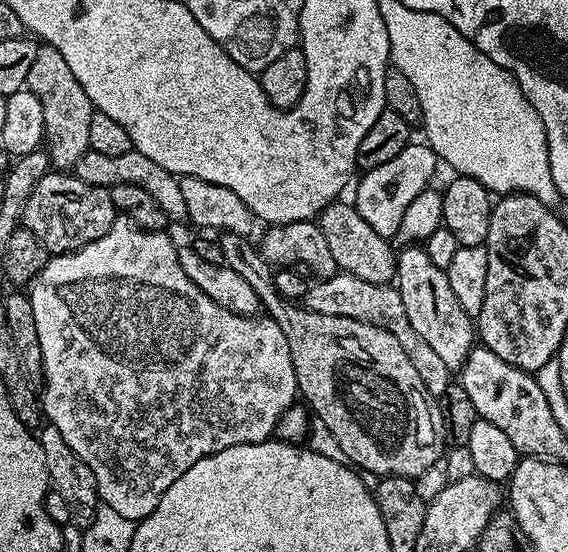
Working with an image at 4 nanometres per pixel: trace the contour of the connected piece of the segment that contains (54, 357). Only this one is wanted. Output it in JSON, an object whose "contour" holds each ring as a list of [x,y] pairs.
{"contour":[[[116,220],[109,228],[109,232],[105,236],[101,236],[101,240],[93,240],[93,244],[85,244],[80,250],[73,250],[70,254],[57,254],[48,257],[43,271],[36,278],[31,279],[29,283],[29,297],[33,304],[33,320],[37,320],[37,340],[41,344],[41,360],[43,361],[41,405],[44,419],[50,426],[57,428],[57,432],[61,432],[65,444],[69,444],[69,448],[73,448],[73,452],[86,464],[89,472],[93,472],[100,503],[113,508],[113,512],[119,513],[120,516],[125,516],[125,520],[133,520],[135,523],[139,523],[145,516],[149,516],[149,512],[153,512],[153,508],[157,508],[157,500],[161,500],[161,496],[165,496],[165,488],[169,488],[169,484],[173,484],[173,480],[177,480],[177,476],[189,472],[189,468],[193,468],[193,464],[197,464],[197,460],[221,452],[225,448],[233,448],[237,444],[268,441],[276,433],[279,418],[283,415],[284,410],[287,410],[296,401],[299,389],[297,376],[293,372],[293,360],[289,356],[289,340],[285,340],[285,332],[281,332],[281,328],[277,328],[277,324],[270,316],[234,314],[231,310],[221,308],[221,304],[209,300],[209,296],[205,296],[205,292],[201,292],[201,288],[197,288],[197,284],[193,284],[193,280],[189,280],[189,276],[185,276],[185,272],[181,272],[181,264],[175,261],[177,242],[176,239],[171,239],[169,235],[170,233],[162,230],[143,230],[132,222]]]}

